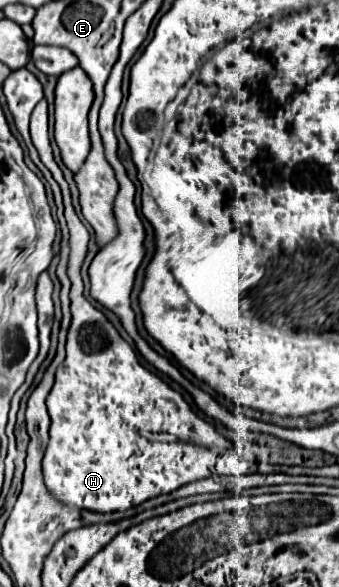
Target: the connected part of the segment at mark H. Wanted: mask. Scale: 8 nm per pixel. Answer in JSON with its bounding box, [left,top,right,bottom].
[30,99,256,511]

